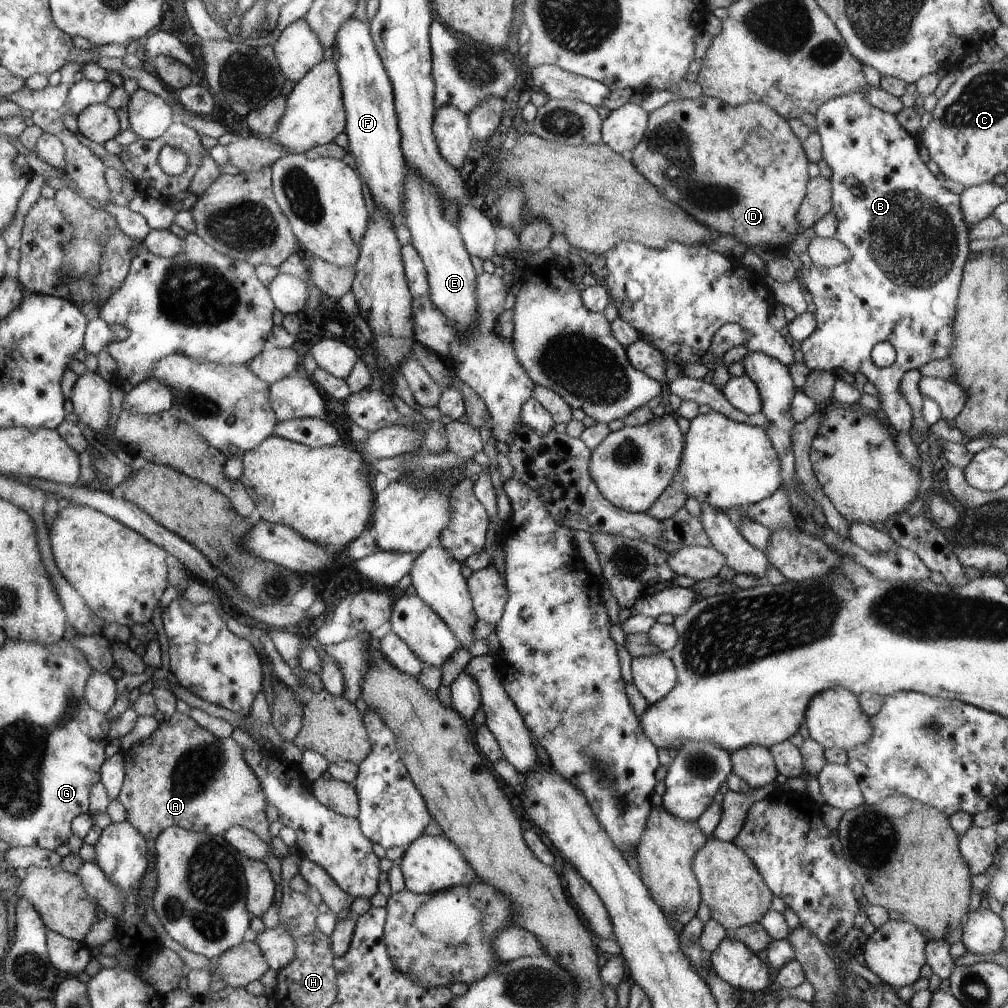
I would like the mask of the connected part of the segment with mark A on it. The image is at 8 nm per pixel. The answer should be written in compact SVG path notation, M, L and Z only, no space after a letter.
M175 711L169 722L162 721L159 723L158 727L148 738L143 739L136 744L132 745L128 750L123 751L125 777L123 780L123 785L121 786L120 794L117 799L120 803L124 805L127 812L128 822L135 825L137 829L145 837L158 838L159 834L166 830L168 827L180 827L183 829L188 829L189 831L200 831L202 833L208 833L213 837L223 838L225 832L233 826L241 826L242 828L251 830L254 834L257 834L264 842L270 844L270 832L268 832L268 820L266 820L266 806L268 806L267 796L264 796L263 785L256 776L254 769L247 763L245 756L245 750L242 750L238 743L234 744L234 739L232 737L218 738L214 736L208 730L204 730L192 717L191 715L184 714L180 711Z

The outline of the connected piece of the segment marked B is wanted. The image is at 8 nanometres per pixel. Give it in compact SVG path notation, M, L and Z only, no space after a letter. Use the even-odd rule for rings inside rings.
M863 91L824 103L816 120L823 159L832 170L832 210L838 219L835 235L850 251L852 258L844 264L829 267L818 266L811 260L808 268L802 265L798 270L801 286L812 294L816 305L813 315L817 322L815 331L801 342L803 361L810 370L864 374L879 392L881 415L897 431L909 431L912 408L900 396L900 381L908 370L919 370L927 362L951 355L963 266L972 254L968 247L970 226L963 217L959 195L944 190L942 182L926 168L918 150L918 137L910 136L892 113L872 106ZM847 176L854 176L860 185L855 188L846 186L844 178ZM879 342L894 346L894 364L879 367L872 362L872 348Z

